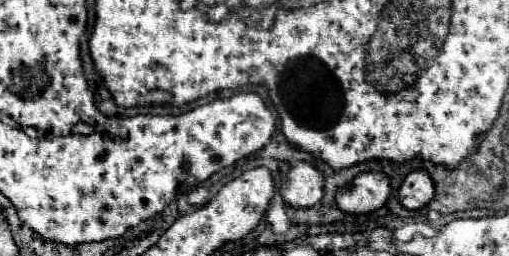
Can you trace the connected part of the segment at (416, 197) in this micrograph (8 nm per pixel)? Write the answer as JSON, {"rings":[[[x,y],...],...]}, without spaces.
{"rings":[[[422,170],[410,172],[398,190],[398,202],[406,210],[418,210],[426,206],[432,198],[434,198],[434,184],[430,176]]]}

